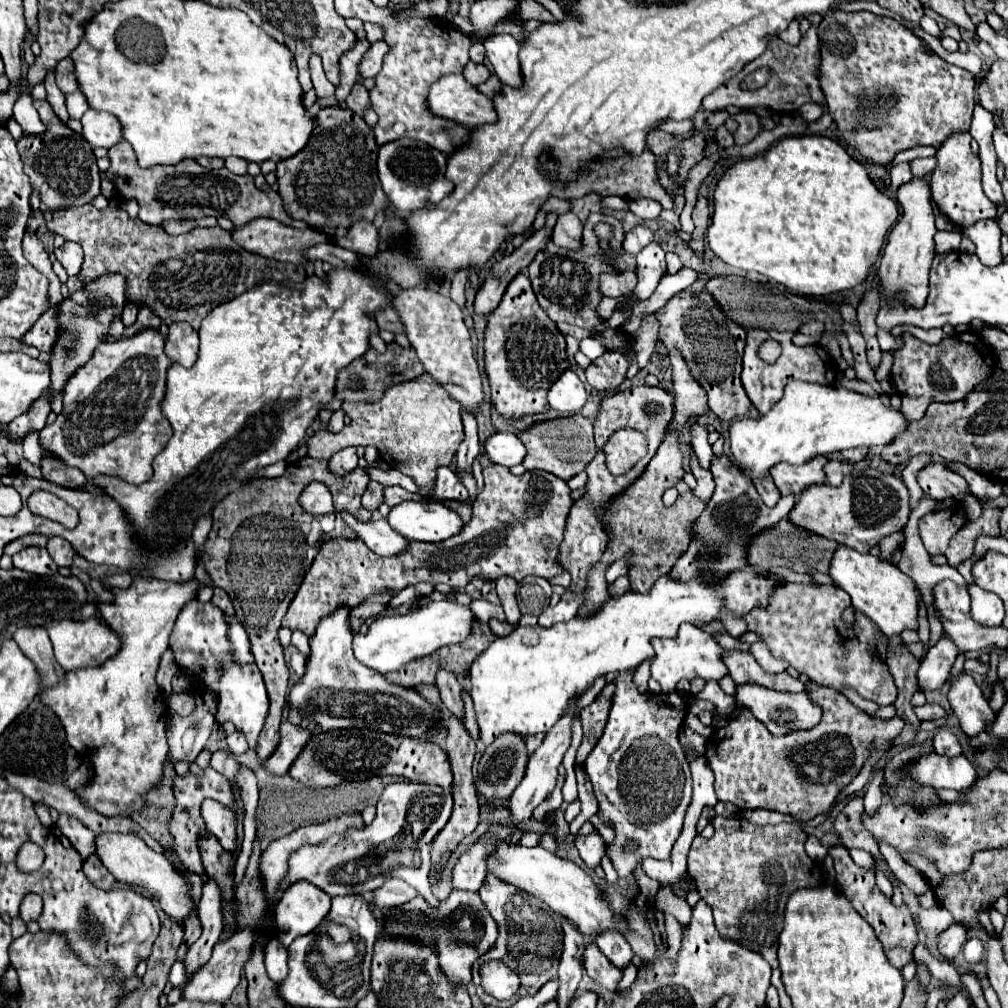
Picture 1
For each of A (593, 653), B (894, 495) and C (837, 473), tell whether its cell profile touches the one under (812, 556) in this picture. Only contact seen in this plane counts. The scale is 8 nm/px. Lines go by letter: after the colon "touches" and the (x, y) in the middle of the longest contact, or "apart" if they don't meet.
A: touches (759, 568)
B: touches (812, 532)
C: apart

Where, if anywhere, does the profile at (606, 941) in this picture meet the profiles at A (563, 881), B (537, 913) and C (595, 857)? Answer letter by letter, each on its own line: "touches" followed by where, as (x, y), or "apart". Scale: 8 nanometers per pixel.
A: touches (607, 930)
B: apart
C: apart

